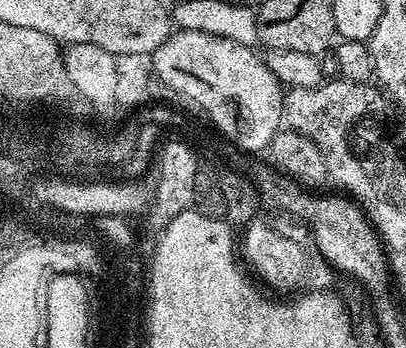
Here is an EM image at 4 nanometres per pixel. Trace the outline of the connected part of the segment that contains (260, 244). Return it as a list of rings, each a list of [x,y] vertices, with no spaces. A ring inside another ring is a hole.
[[[258,193],[257,210],[244,228],[243,250],[254,274],[278,294],[293,295],[304,293],[313,286],[334,284],[334,270],[323,254],[316,250],[316,239],[305,219],[293,209],[267,205],[263,193]]]

